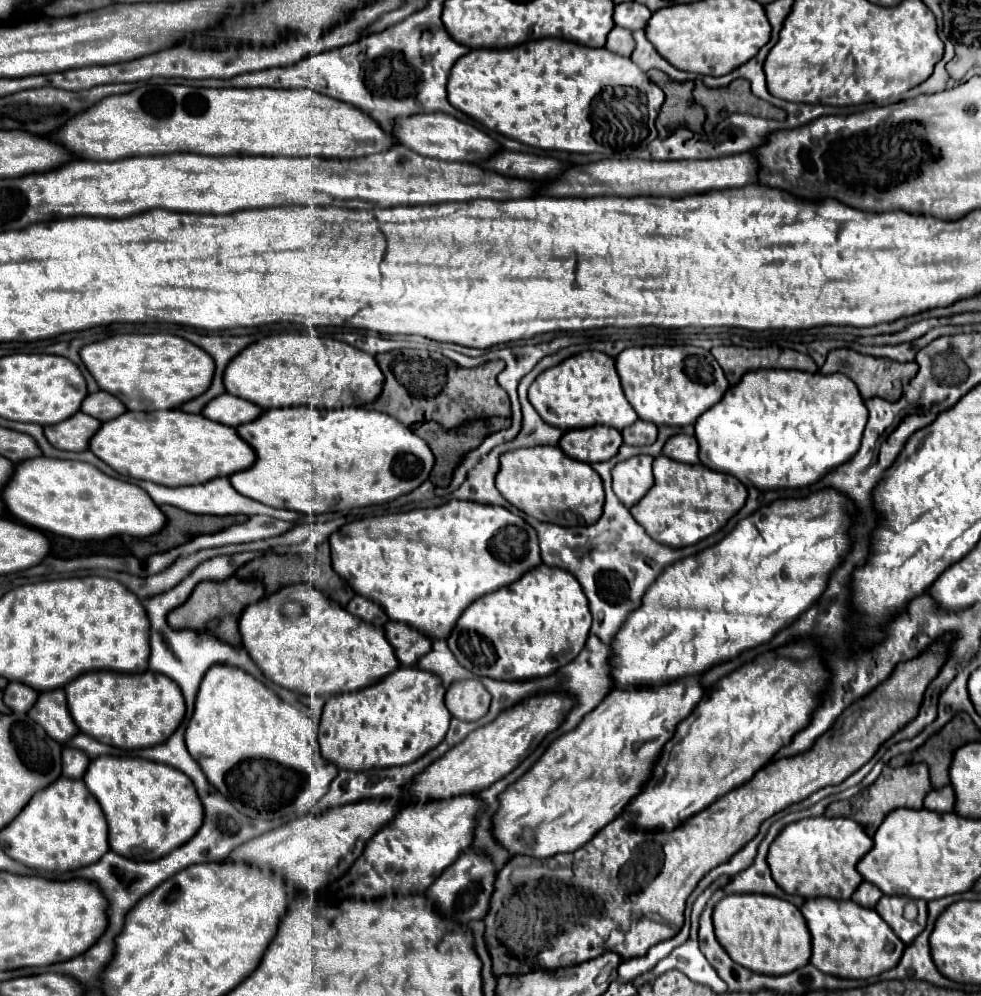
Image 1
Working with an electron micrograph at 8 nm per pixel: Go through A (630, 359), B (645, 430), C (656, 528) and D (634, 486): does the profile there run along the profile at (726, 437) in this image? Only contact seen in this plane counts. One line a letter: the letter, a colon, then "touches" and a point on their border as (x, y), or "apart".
A: touches (713, 405)
B: apart
C: touches (724, 472)
D: apart

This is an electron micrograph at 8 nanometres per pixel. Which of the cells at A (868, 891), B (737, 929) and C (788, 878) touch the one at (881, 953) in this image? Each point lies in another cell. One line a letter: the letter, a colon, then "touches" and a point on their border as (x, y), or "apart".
A: touches (861, 905)
B: touches (808, 931)
C: touches (828, 896)

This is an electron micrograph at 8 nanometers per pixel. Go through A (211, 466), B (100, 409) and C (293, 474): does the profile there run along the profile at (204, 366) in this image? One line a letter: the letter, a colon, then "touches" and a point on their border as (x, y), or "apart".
A: touches (152, 410)
B: touches (115, 396)
C: apart

